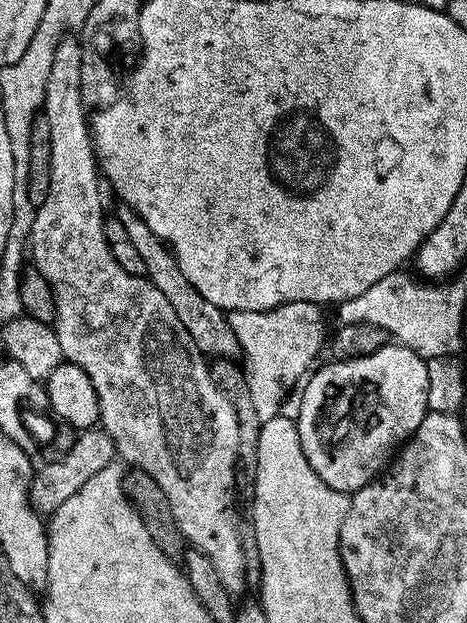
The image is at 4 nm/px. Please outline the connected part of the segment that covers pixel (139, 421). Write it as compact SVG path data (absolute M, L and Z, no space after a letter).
M73 38L62 40L60 46L55 50L55 58L51 60L51 75L47 77L43 114L47 118L47 126L51 126L51 166L49 167L51 187L47 189L47 198L43 198L43 206L36 208L35 222L31 226L28 243L28 247L31 249L31 264L38 268L42 272L43 278L50 283L55 310L57 311L55 327L61 347L61 355L68 363L79 366L79 370L83 370L83 374L87 374L87 378L91 378L91 386L95 386L95 394L99 398L99 414L101 415L99 424L106 434L113 439L116 455L129 468L138 468L143 470L143 474L151 474L151 478L155 478L159 490L163 490L163 494L167 494L167 506L171 506L171 514L175 518L179 530L185 535L186 541L192 547L198 548L203 554L207 554L207 558L211 558L223 586L229 591L230 596L237 598L242 595L240 592L246 591L247 588L245 563L243 562L243 542L239 534L239 515L237 516L239 500L233 487L235 466L237 465L237 447L239 446L239 422L235 418L235 410L231 406L231 402L227 402L227 398L215 386L215 382L211 382L206 357L202 356L199 346L195 346L195 342L191 342L191 334L187 334L187 329L183 327L183 322L179 322L175 309L167 302L165 295L149 281L148 276L136 276L127 270L123 270L123 266L119 266L119 262L115 262L115 254L111 254L109 243L105 237L107 213L105 213L104 206L101 205L101 188L97 185L99 161L93 150L91 126L87 121L87 105L81 97L81 83L83 82L83 54L81 49L82 45L76 44Z

